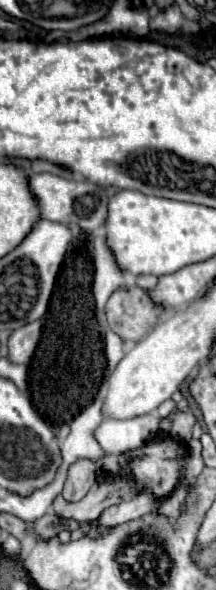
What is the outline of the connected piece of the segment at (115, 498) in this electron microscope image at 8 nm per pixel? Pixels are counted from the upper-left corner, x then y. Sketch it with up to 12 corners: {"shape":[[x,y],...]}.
{"shape":[[116,476],[92,484],[78,502],[58,496],[52,510],[84,522],[140,490]]}

